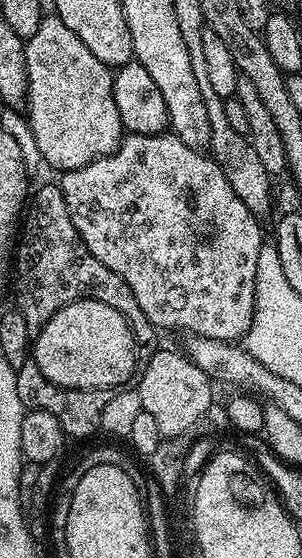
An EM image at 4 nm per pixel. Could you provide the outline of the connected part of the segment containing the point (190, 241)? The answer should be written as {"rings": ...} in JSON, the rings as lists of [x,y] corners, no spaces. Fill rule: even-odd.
{"rings":[[[149,134],[124,135],[116,152],[108,156],[97,158],[77,170],[69,170],[62,173],[57,180],[59,188],[65,194],[65,206],[69,206],[69,214],[73,218],[73,226],[77,226],[77,234],[85,242],[85,246],[109,270],[113,270],[133,290],[133,298],[137,298],[137,306],[145,310],[147,320],[155,323],[159,328],[180,328],[180,333],[192,336],[204,336],[205,338],[217,338],[218,340],[238,341],[246,337],[249,326],[253,322],[255,310],[255,283],[257,282],[257,258],[261,255],[261,246],[265,242],[260,217],[254,216],[237,198],[233,192],[233,186],[229,186],[229,178],[221,170],[221,166],[212,160],[206,151],[190,148],[181,142],[181,138],[174,134]]]}

